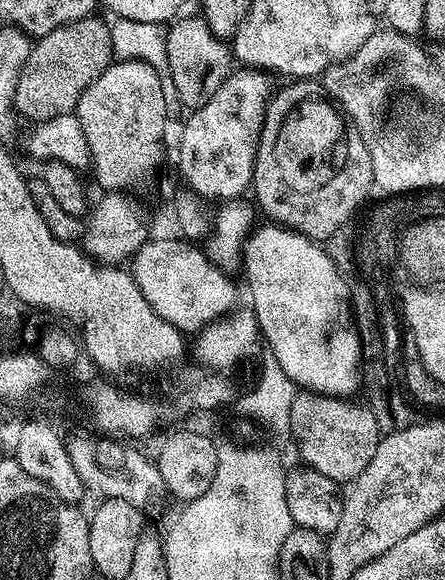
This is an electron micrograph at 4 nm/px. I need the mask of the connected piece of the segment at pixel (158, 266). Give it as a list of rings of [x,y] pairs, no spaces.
[[[149,238],[132,256],[130,274],[158,317],[170,321],[182,333],[196,333],[237,306],[236,287],[225,272],[208,262],[207,254],[196,248],[199,246],[176,239]]]

